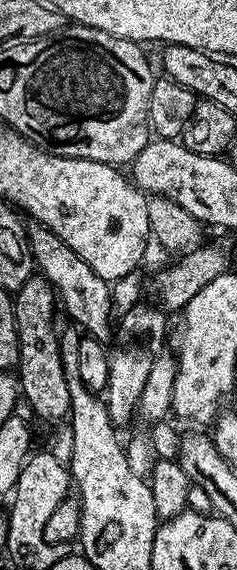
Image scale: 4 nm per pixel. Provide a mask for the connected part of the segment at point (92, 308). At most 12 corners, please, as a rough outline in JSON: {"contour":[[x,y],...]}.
{"contour":[[48,228],[34,267],[86,335],[113,336],[109,281]]}

